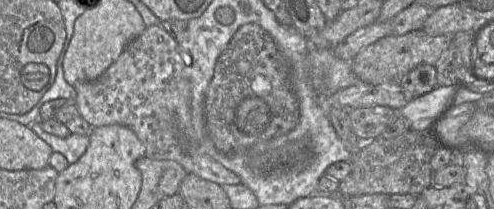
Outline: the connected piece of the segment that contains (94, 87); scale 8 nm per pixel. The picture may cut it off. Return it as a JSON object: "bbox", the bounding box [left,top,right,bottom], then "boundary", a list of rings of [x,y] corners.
{"bbox":[74,25,241,185],"boundary":[[[153,25],[146,27],[145,31],[132,40],[120,56],[114,61],[111,66],[97,79],[93,81],[82,82],[74,86],[76,91],[75,105],[79,110],[80,116],[82,116],[93,128],[106,126],[106,125],[122,125],[130,128],[138,137],[138,139],[143,143],[146,149],[145,155],[153,160],[173,160],[178,162],[187,173],[192,173],[200,178],[215,182],[219,185],[229,184],[229,185],[238,185],[241,184],[240,177],[234,172],[226,169],[218,161],[214,160],[208,154],[202,151],[198,141],[193,138],[193,126],[191,123],[191,100],[192,100],[192,87],[189,81],[189,69],[187,66],[191,64],[190,54],[185,54],[177,43],[176,39],[164,30],[160,25]]]}

